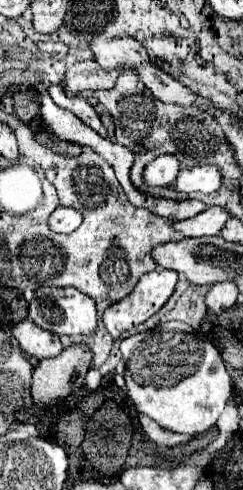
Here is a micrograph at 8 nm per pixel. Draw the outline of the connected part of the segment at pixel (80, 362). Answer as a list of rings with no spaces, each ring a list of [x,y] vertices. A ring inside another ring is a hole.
[[[70,344],[54,358],[44,358],[32,374],[32,398],[38,406],[52,406],[84,384],[92,362],[88,344]]]

